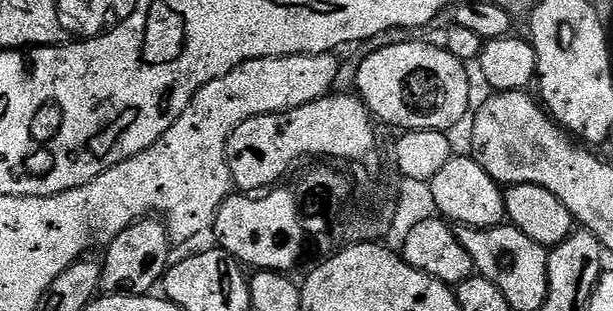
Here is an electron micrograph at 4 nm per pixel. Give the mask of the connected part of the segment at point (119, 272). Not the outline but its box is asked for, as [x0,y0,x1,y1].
[101,217,171,295]

